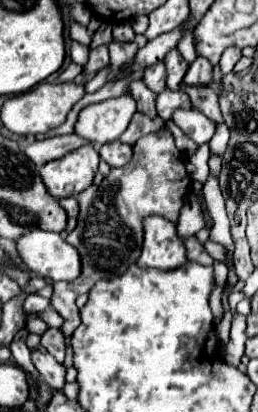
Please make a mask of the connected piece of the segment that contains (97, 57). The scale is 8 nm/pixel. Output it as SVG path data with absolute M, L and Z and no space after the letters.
M101 45L101 47L89 51L89 59L87 59L85 67L83 67L83 73L85 75L93 75L99 69L103 69L105 65L109 65L109 51L107 51L105 45Z

